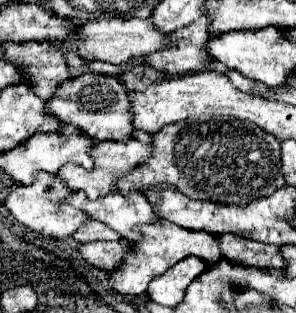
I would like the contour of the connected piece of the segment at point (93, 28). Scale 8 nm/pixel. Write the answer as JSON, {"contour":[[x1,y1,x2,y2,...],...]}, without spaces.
{"contour":[[152,16,146,20,124,20,124,18,112,18,112,20,92,20,86,24,78,24,78,56,84,60,102,60,110,64,126,64,134,58,144,58,152,52,164,50,172,46,170,34,156,28]]}

